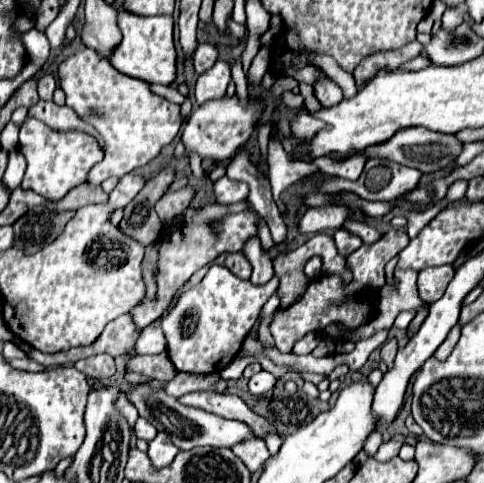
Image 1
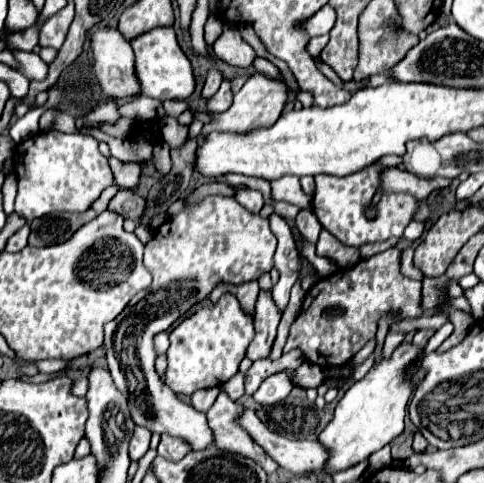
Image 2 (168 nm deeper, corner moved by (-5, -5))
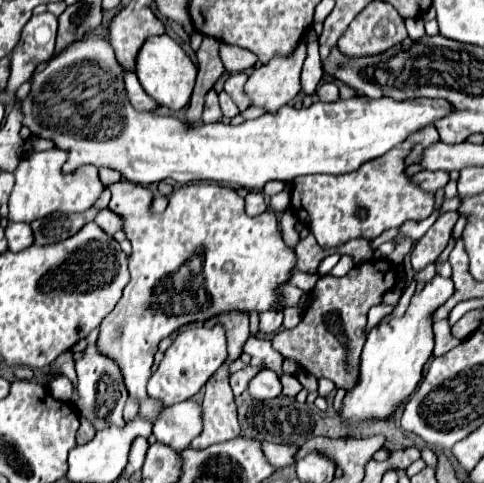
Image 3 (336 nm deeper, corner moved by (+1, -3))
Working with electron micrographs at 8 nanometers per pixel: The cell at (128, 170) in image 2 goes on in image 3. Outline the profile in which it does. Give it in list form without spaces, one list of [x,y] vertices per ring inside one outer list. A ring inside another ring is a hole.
[[[120,180],[108,186],[108,190],[112,192],[108,210],[122,218],[122,230],[132,244],[132,254],[128,256],[130,282],[126,284],[116,308],[100,324],[98,350],[120,364],[130,396],[140,402],[140,416],[154,422],[164,408],[146,394],[146,384],[160,340],[172,336],[186,324],[202,324],[224,312],[262,314],[266,310],[284,310],[276,290],[290,280],[296,266],[296,254],[282,240],[274,212],[268,210],[254,218],[248,216],[244,212],[244,198],[240,198],[232,186],[212,182],[180,186],[170,196],[170,204],[162,214],[154,214],[150,210],[152,192],[142,184]]]

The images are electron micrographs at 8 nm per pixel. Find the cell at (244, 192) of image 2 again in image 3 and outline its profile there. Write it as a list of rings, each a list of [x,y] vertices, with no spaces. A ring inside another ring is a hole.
[[[250,192],[246,196],[246,212],[250,216],[256,216],[256,214],[262,214],[264,210],[268,210],[268,202],[264,198],[262,192]]]

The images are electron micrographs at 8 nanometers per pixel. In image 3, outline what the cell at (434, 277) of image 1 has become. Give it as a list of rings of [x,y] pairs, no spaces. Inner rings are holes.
[[[370,260],[360,266],[354,266],[344,278],[334,278],[334,276],[318,278],[318,282],[314,286],[312,306],[304,312],[304,318],[296,328],[282,330],[272,338],[274,350],[278,350],[284,358],[296,360],[306,372],[314,374],[316,378],[324,376],[324,378],[332,380],[336,384],[336,388],[352,390],[352,386],[356,386],[356,378],[360,372],[362,346],[366,342],[366,332],[364,332],[366,330],[366,314],[372,306],[382,302],[382,296],[390,288],[394,288],[394,284],[396,284],[396,268],[388,260]]]

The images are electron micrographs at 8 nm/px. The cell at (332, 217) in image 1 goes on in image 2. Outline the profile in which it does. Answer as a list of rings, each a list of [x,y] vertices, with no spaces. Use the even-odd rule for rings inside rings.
[[[230,292],[222,294],[222,298],[208,306],[200,308],[192,316],[184,318],[170,332],[170,348],[168,348],[168,370],[166,370],[166,386],[176,394],[190,396],[202,388],[222,386],[238,372],[238,364],[242,362],[250,340],[254,338],[254,318],[242,312],[238,298]]]

